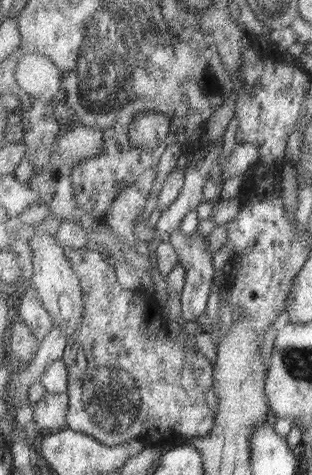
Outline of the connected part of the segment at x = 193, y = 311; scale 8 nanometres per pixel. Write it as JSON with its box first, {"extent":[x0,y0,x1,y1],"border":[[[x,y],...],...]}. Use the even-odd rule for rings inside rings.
{"extent":[170,228,217,321],"border":[[[177,228],[170,235],[170,242],[178,260],[187,270],[184,290],[179,298],[182,318],[195,321],[208,308],[212,280],[217,276],[212,266],[212,254],[208,251],[204,236],[198,231],[182,235]]]}

